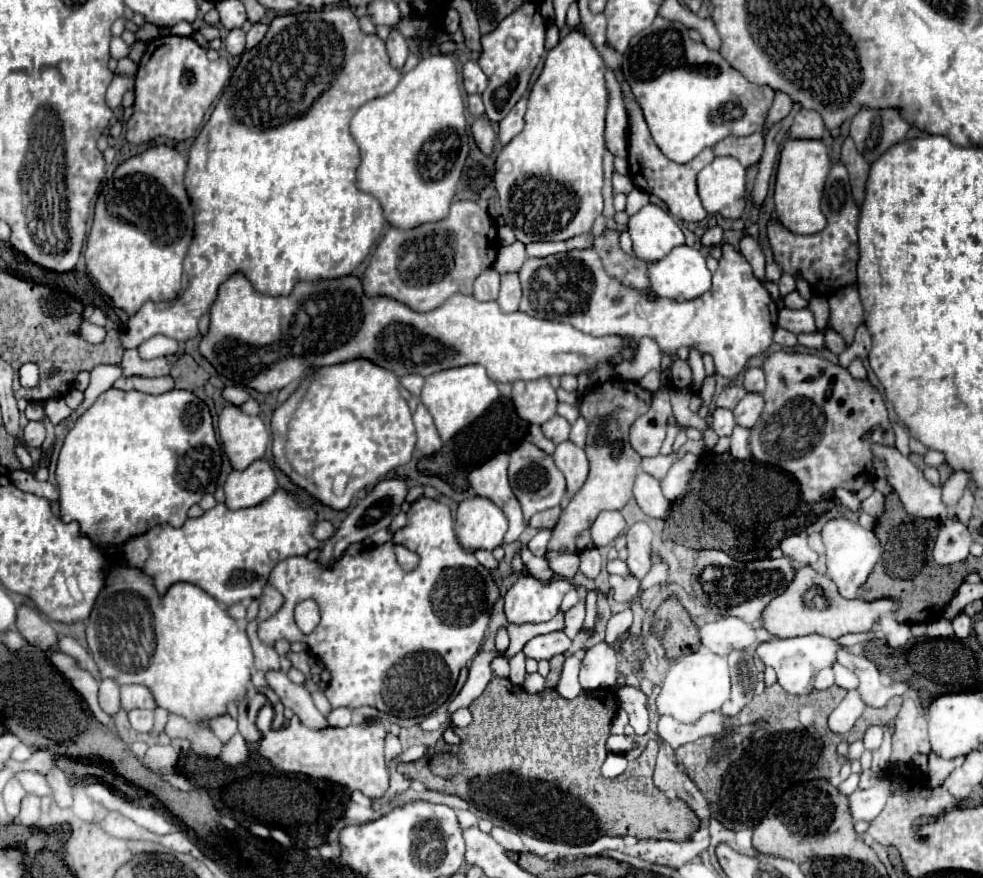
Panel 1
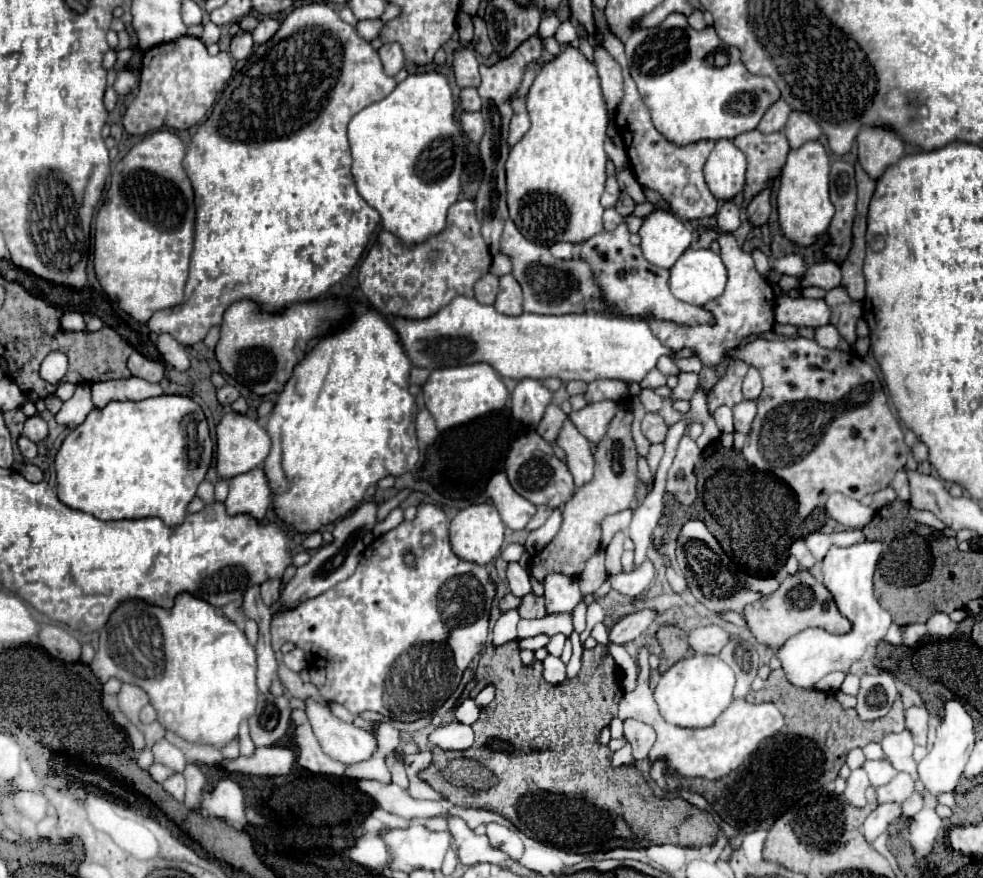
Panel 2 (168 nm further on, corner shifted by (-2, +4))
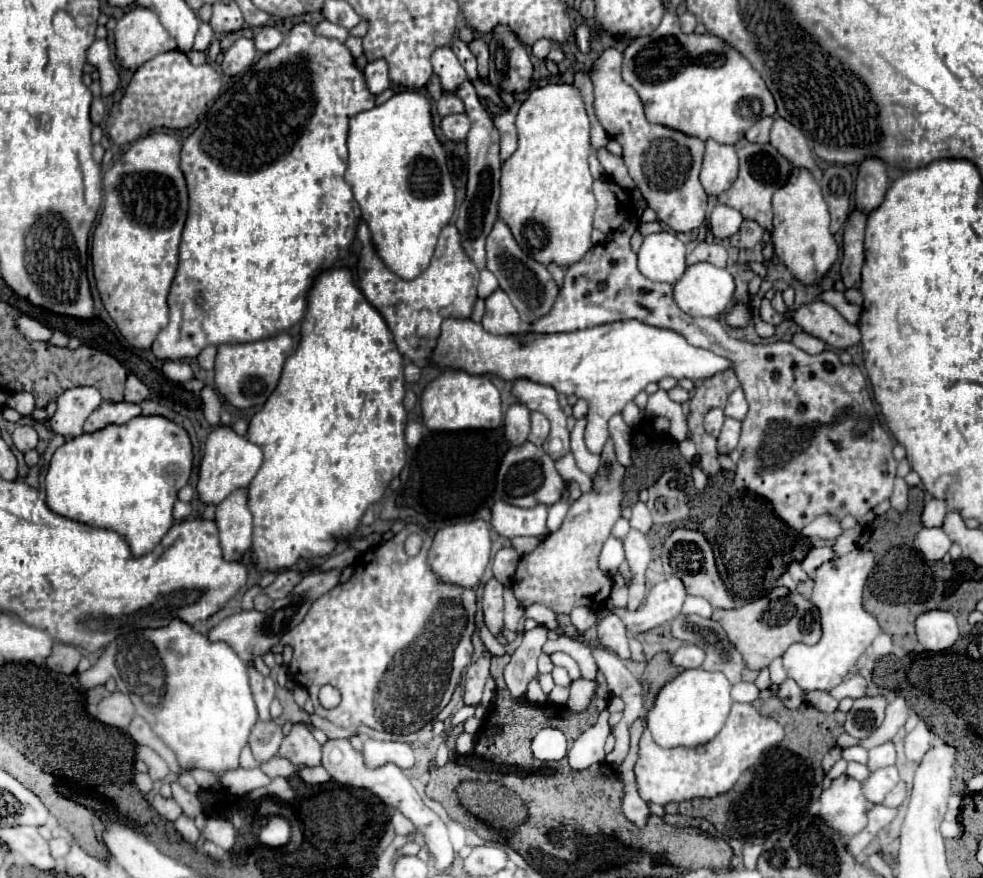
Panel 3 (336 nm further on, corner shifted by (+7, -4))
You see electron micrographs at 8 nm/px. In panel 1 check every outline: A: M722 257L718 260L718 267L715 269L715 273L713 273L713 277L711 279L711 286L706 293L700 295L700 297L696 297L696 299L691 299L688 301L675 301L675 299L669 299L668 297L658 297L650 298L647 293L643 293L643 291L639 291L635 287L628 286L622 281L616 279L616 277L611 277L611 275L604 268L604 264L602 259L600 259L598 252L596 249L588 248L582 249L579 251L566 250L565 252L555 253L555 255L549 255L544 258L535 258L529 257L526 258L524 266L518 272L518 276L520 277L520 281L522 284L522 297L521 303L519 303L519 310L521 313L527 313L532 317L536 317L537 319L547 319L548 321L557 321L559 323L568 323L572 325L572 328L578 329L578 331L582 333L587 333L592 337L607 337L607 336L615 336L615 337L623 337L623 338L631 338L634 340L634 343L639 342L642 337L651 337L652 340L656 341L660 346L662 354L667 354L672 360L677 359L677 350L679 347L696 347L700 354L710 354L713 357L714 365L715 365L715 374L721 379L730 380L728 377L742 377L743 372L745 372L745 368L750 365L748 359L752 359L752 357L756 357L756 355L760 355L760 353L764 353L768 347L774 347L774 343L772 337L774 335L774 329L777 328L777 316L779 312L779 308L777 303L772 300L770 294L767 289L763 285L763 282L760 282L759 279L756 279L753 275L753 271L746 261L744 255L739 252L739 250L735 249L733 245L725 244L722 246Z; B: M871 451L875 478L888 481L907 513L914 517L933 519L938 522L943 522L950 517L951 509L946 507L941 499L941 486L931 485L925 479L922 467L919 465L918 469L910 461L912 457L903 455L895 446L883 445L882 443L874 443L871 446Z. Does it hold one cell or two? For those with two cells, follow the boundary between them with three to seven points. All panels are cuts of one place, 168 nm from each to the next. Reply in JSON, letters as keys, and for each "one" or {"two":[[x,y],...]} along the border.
{"A":"one","B":"one"}

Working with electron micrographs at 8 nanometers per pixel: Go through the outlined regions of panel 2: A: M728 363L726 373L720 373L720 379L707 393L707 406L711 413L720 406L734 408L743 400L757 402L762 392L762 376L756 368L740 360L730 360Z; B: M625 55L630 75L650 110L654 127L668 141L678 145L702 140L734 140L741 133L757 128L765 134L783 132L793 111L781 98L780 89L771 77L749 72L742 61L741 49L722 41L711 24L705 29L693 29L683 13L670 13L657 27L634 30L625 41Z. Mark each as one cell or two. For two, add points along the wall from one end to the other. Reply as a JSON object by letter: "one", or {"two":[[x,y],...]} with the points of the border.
{"A":{"two":[[749,367],[743,376],[741,384],[741,392],[744,399]]},"B":{"two":[[780,98],[763,114],[756,125],[757,127]]}}

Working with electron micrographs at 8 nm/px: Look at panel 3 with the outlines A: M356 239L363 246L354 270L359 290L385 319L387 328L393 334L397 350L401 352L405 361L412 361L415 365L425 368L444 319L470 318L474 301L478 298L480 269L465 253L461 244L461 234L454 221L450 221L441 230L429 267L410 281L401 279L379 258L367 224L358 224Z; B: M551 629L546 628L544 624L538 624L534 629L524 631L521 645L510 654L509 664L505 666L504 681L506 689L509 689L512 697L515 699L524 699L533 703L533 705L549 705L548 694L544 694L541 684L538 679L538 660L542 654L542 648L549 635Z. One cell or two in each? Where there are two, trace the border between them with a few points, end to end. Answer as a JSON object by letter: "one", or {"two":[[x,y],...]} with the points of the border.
{"A":"one","B":{"two":[[537,678],[534,677],[526,684],[525,699]]}}

